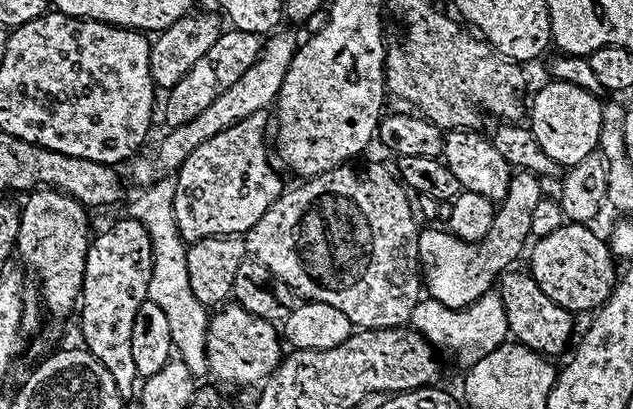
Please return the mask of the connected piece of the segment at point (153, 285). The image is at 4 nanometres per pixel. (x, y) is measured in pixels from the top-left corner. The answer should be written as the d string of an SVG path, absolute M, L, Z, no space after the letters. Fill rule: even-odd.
M166 173L159 176L153 185L134 201L130 202L125 214L142 224L150 235L153 249L153 265L146 290L147 300L164 311L168 321L170 340L175 352L182 358L189 371L196 377L207 372L206 359L206 325L209 322L207 308L196 300L188 284L188 269L185 242L179 237L173 214L175 197L175 174Z

